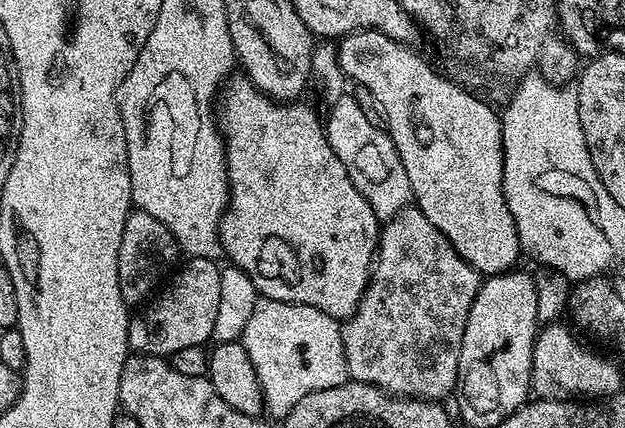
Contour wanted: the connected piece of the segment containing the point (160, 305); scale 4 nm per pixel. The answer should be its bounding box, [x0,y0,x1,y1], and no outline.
[129,257,222,359]

